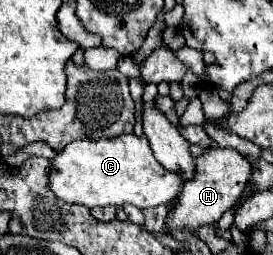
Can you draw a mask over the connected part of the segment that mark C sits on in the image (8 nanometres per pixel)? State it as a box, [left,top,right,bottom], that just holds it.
[50,134,184,210]

